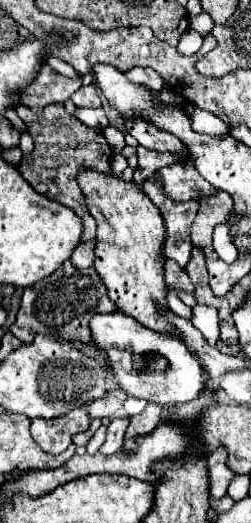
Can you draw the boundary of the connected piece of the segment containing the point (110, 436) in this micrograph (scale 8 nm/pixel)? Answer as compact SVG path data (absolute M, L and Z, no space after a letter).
M128 418L122 420L112 420L108 430L106 430L106 442L100 446L100 454L102 456L112 456L114 452L118 452L118 446L124 442L124 432L128 428Z

